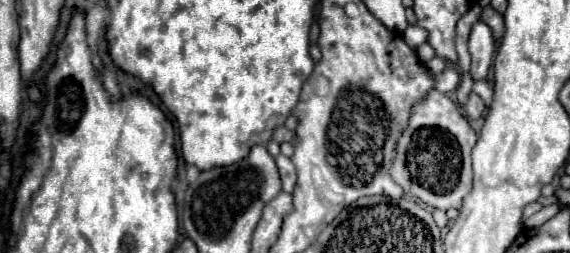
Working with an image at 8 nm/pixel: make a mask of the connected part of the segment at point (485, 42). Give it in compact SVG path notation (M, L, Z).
M475 23L469 37L469 53L471 53L471 75L473 79L485 79L493 61L495 37L487 23Z

